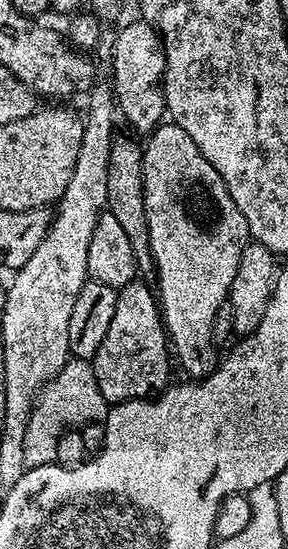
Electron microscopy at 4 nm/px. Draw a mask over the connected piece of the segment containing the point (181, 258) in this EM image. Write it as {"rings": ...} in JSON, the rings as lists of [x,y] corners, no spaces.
{"rings":[[[164,121],[147,139],[148,143],[143,148],[144,195],[146,221],[149,222],[149,247],[156,265],[154,287],[158,292],[160,313],[164,329],[168,332],[171,354],[188,374],[185,376],[199,381],[207,377],[218,362],[214,319],[218,309],[228,302],[238,261],[241,260],[244,247],[250,242],[248,226],[246,217],[242,217],[242,209],[234,205],[234,197],[230,197],[230,189],[226,189],[218,169],[214,169],[214,165],[202,157],[202,149],[194,145],[186,129],[174,122]]]}

